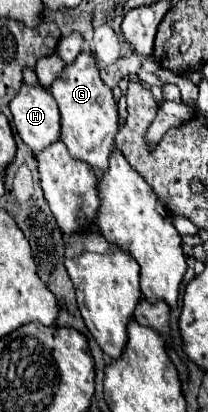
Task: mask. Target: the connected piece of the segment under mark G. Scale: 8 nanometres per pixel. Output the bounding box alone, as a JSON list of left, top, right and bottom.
[50,53,118,171]

